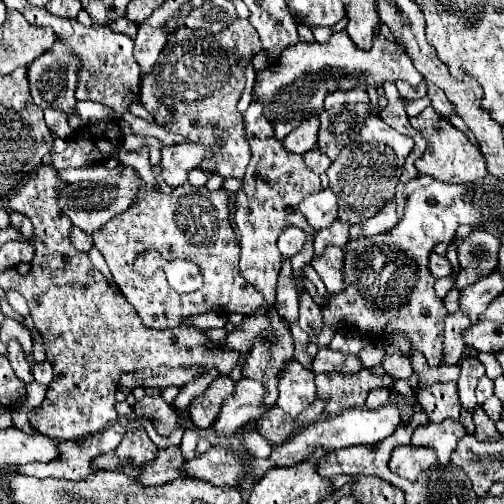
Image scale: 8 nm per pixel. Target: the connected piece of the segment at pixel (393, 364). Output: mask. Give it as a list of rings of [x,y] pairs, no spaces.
[[[389,354],[389,356],[385,356],[385,362],[389,364],[389,374],[395,378],[395,380],[399,380],[399,378],[411,378],[411,374],[413,374],[413,368],[411,368],[411,362],[409,362],[409,358],[405,356],[393,356],[393,354]]]

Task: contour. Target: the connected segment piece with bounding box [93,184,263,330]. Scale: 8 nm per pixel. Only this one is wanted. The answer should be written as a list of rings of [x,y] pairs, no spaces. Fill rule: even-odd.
[[[183,184],[173,188],[169,194],[143,188],[125,212],[113,216],[107,224],[93,232],[93,244],[105,256],[115,282],[147,328],[175,328],[183,318],[205,312],[237,312],[251,316],[263,306],[263,296],[247,284],[239,272],[239,244],[229,222],[229,192],[225,188],[211,192],[205,186],[193,188],[191,184]],[[149,250],[159,252],[159,256],[167,262],[175,258],[189,258],[197,262],[203,274],[201,290],[191,294],[175,292],[167,284],[163,268],[155,270],[151,276],[139,274],[135,270],[135,260]]]

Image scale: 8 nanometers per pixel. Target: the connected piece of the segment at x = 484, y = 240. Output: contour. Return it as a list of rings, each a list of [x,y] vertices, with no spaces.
[[[475,228],[471,236],[463,240],[457,254],[461,256],[459,276],[455,280],[455,288],[463,290],[493,268],[497,268],[497,254],[499,254],[499,238],[487,230]]]

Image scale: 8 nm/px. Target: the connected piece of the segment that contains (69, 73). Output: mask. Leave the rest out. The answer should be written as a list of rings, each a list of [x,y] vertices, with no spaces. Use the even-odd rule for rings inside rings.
[[[59,42],[51,48],[51,52],[35,58],[35,62],[29,64],[31,96],[35,104],[41,108],[61,110],[67,116],[77,114],[75,88],[79,64],[79,58],[71,56],[71,52],[67,52],[67,48],[63,48],[63,44]],[[39,96],[55,96],[55,100],[47,102]]]

